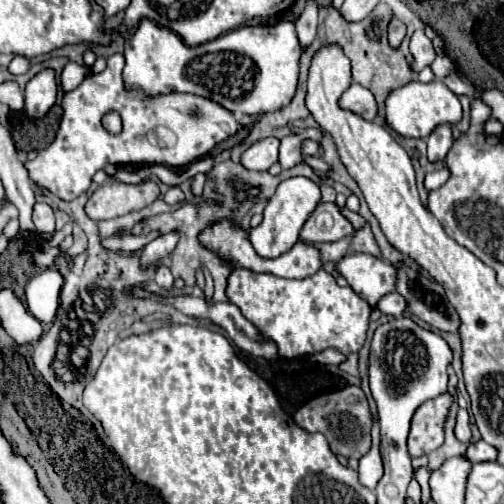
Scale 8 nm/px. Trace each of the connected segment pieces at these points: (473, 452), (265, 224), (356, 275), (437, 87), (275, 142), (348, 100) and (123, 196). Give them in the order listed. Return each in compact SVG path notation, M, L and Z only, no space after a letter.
M478 440L478 442L470 442L468 444L464 456L472 464L476 464L476 462L488 462L488 460L494 460L496 458L496 448L494 446L488 446L484 440Z
M298 176L298 178L288 178L286 182L282 182L276 194L268 200L264 208L262 224L256 228L250 228L250 244L254 252L260 258L278 258L284 252L288 252L296 244L304 222L318 206L318 200L320 200L320 188L312 180Z
M344 254L336 262L336 272L344 276L348 286L370 306L376 306L376 302L392 292L396 284L396 268L370 254Z
M440 80L434 82L408 82L400 90L394 90L386 102L386 122L392 130L410 138L428 138L440 124L458 124L462 120L462 106L458 96Z
M264 138L252 144L240 158L240 164L246 170L268 170L276 162L280 140L278 138Z
M350 84L348 90L340 96L338 106L344 108L344 110L354 112L358 116L362 116L368 122L374 122L376 116L378 116L376 100L372 98L372 92L366 90L366 88L362 88L360 84Z
M108 180L88 198L84 210L92 220L108 220L150 206L158 196L160 190L154 182L128 186L116 180Z

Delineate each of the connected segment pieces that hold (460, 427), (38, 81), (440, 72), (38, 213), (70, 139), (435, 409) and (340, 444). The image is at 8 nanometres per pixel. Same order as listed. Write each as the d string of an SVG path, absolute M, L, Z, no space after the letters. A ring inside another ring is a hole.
M464 408L458 410L458 422L456 422L456 434L462 442L470 442L470 430L468 430L468 412Z
M42 70L40 74L36 74L24 90L26 116L44 118L56 102L56 92L58 92L58 84L52 70Z
M438 56L432 64L430 64L430 68L432 68L432 72L436 74L436 78L444 78L446 74L450 74L452 70L454 70L454 66L452 66L452 62L446 58L446 56Z
M46 202L34 204L32 220L34 220L38 232L54 232L54 210Z
M112 54L104 72L88 74L76 90L62 98L64 112L54 142L40 150L34 160L24 162L36 186L50 190L62 200L72 200L88 190L92 176L106 164L130 168L164 164L184 170L190 162L204 158L214 144L220 144L238 132L240 124L236 116L210 98L188 92L148 96L140 90L126 90L122 68L124 54ZM108 112L120 114L120 134L110 134L104 128L102 116Z
M450 394L426 400L414 413L408 435L408 453L412 458L430 454L444 442L444 422L452 404Z
M344 386L340 390L334 390L330 394L316 396L312 402L298 408L294 414L294 420L298 426L302 426L308 432L322 432L328 438L330 450L334 454L346 456L346 458L362 458L370 450L370 408L366 394L360 386Z

